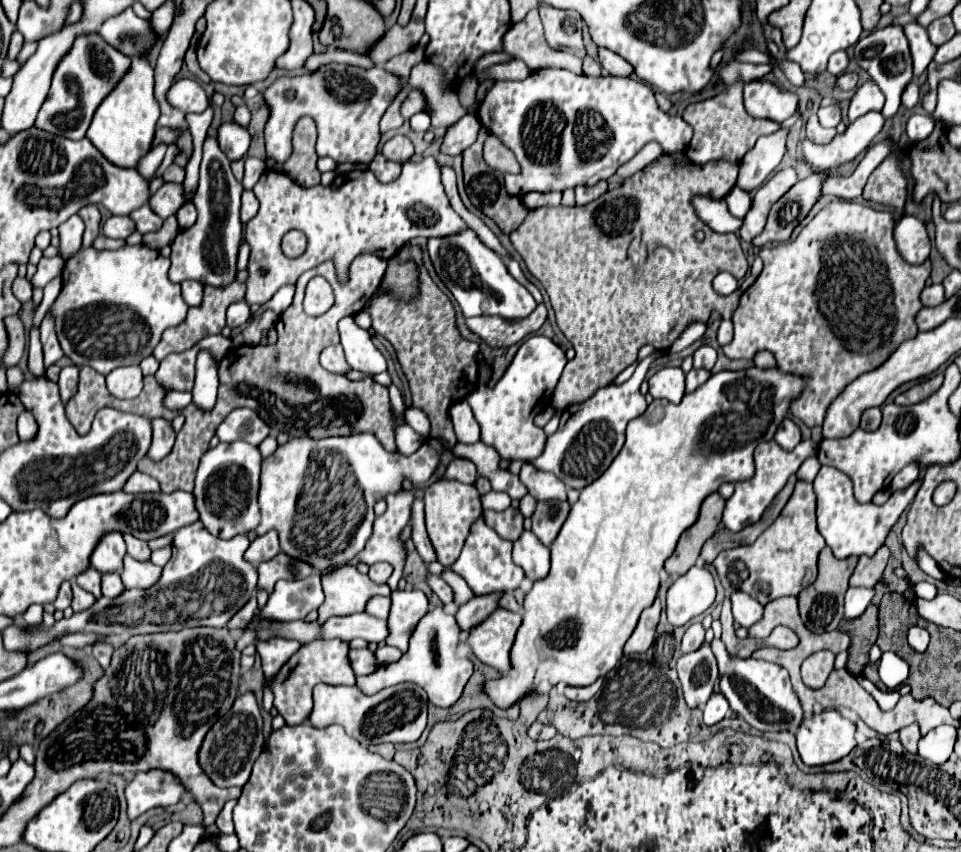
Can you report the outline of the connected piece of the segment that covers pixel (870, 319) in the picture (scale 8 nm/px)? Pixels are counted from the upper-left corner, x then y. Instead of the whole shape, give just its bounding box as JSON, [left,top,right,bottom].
[722,200,932,428]

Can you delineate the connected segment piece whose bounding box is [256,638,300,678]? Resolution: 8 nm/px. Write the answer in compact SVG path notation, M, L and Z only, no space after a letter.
M274 638L268 642L256 642L256 650L262 658L262 668L264 674L270 678L276 678L280 668L288 662L288 658L300 648L296 640L284 640L284 638Z

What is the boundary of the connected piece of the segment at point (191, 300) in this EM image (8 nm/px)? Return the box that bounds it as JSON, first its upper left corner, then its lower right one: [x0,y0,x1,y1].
[182,280,204,306]

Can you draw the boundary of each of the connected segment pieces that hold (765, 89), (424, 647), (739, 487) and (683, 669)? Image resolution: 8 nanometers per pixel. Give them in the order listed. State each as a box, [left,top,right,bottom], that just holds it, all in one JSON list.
[[744,80,798,122],[356,606,472,708],[724,440,816,532],[678,642,718,708]]

